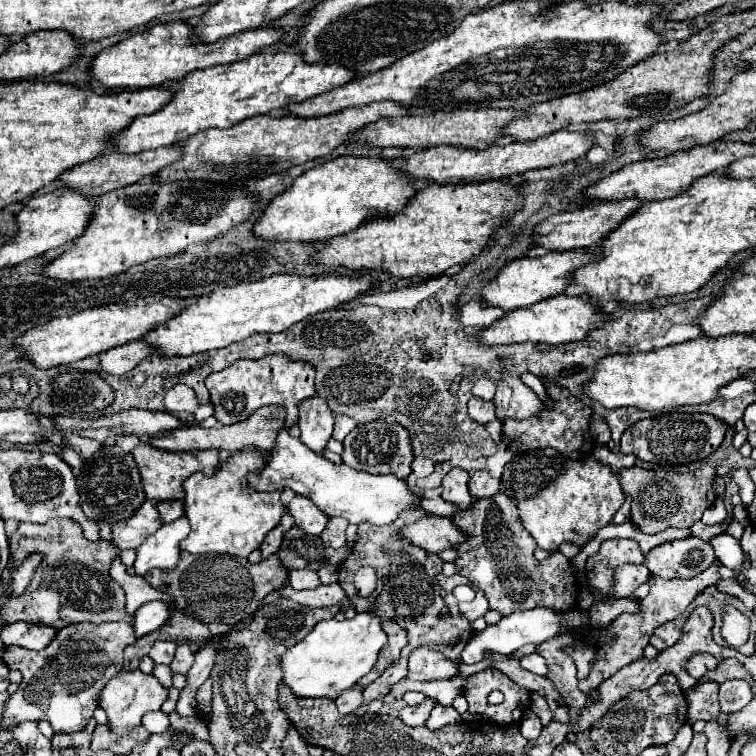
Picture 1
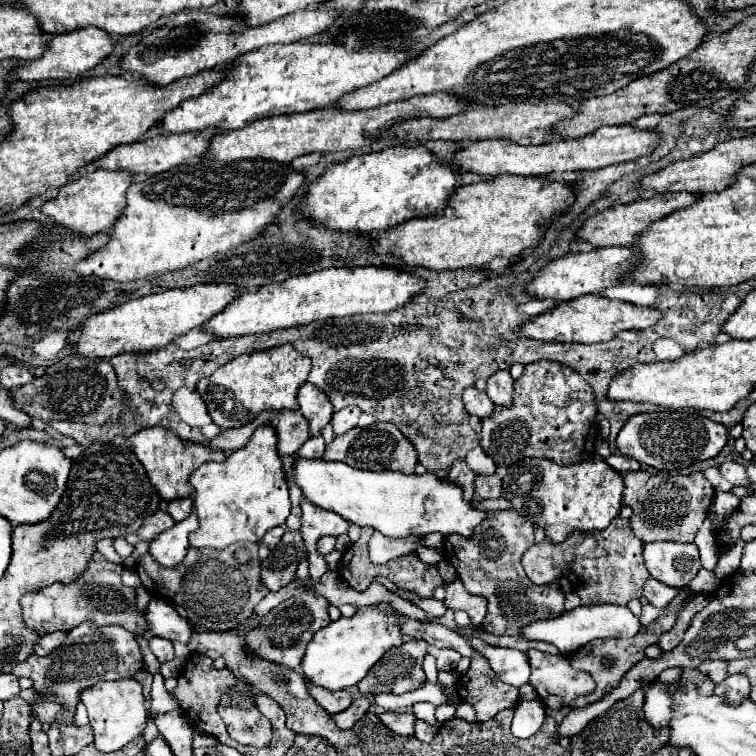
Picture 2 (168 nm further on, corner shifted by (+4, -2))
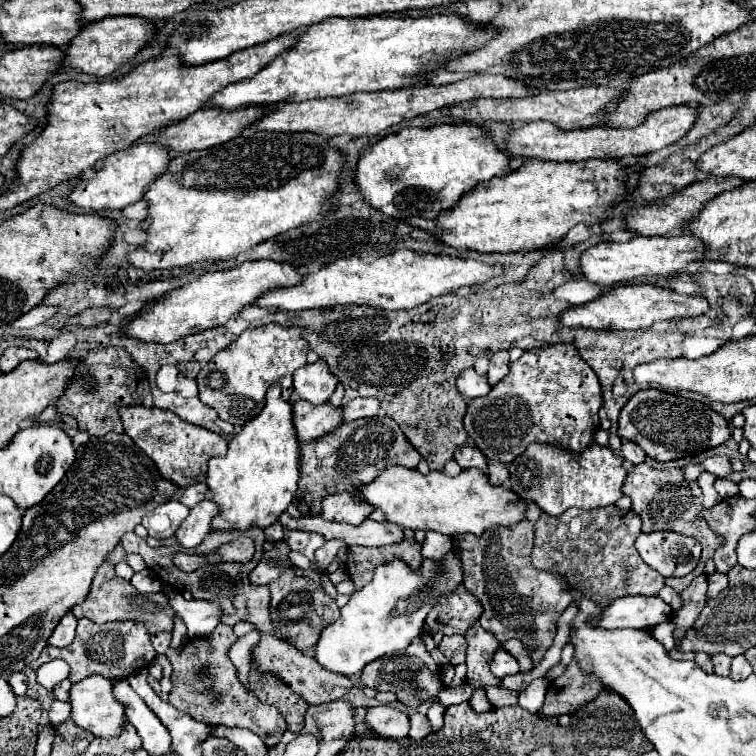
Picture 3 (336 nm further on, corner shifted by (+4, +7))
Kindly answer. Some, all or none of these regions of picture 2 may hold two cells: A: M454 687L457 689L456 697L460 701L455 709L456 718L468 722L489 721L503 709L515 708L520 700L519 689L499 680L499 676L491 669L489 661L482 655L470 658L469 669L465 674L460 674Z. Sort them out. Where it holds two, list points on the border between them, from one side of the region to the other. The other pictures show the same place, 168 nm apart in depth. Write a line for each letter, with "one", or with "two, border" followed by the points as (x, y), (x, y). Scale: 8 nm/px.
A: two, border (460, 702), (468, 703), (472, 707), (476, 721)

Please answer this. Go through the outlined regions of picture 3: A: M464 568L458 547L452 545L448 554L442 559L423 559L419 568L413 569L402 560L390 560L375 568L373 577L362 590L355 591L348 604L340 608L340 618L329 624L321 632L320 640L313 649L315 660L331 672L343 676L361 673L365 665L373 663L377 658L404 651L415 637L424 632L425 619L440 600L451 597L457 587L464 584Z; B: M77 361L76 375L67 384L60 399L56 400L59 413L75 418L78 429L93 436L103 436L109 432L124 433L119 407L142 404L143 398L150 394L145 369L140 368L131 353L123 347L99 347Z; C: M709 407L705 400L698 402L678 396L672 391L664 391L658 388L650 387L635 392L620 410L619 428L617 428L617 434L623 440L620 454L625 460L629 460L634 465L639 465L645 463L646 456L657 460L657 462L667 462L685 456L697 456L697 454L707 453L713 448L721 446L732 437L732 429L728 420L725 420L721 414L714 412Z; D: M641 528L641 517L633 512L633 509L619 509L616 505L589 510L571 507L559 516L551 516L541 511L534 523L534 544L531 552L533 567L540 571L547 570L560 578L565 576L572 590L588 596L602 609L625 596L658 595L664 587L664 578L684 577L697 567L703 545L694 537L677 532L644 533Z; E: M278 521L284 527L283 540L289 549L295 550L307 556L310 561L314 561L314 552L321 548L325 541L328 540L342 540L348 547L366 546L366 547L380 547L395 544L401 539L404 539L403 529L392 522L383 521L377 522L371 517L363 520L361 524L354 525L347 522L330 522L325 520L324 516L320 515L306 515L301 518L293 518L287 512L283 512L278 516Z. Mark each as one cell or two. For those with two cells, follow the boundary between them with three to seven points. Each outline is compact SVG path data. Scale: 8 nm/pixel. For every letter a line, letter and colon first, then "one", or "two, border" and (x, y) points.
A: one
B: one
C: two, border (623, 441), (628, 440), (636, 443), (646, 455)
D: two, border (642, 531), (633, 542), (637, 554), (664, 577)
E: two, border (284, 529), (314, 531), (324, 541)

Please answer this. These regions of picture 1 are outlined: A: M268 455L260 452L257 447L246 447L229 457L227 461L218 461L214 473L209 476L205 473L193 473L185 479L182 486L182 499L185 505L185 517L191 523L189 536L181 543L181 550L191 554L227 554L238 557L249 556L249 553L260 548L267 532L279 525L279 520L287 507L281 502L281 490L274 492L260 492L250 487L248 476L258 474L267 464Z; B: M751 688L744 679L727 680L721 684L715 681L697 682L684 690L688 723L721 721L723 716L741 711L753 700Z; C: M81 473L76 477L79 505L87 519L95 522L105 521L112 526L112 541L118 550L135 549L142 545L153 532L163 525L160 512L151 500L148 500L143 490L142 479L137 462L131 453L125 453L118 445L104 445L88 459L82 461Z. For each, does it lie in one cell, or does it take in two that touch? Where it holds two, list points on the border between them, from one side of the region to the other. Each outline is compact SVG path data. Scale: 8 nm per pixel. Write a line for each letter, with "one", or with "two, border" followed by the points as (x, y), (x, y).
A: one
B: two, border (720, 684), (717, 700), (723, 715)
C: two, border (147, 500), (128, 518), (111, 524)

